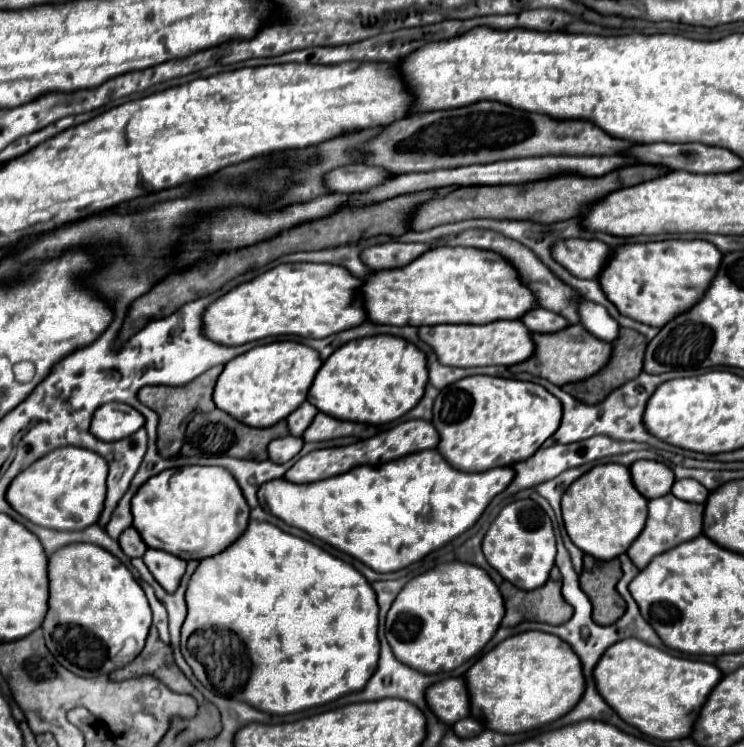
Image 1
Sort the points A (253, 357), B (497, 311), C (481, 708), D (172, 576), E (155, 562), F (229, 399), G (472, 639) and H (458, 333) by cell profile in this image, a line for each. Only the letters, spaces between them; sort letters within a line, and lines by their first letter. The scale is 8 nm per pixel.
A F
B
C
D E
G
H

